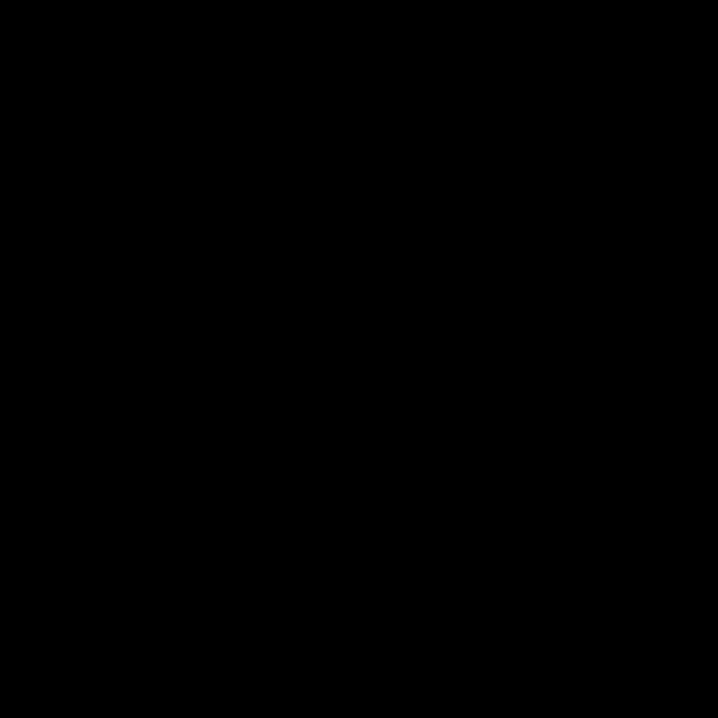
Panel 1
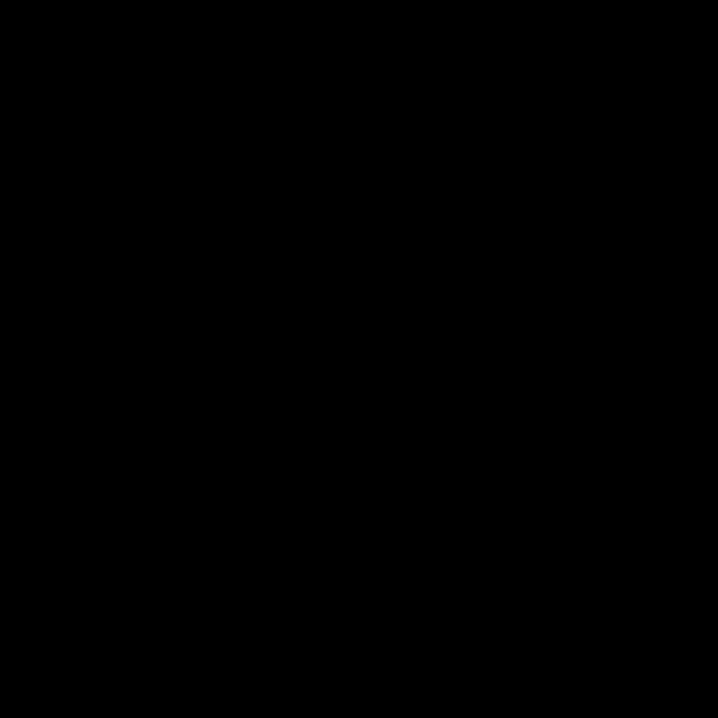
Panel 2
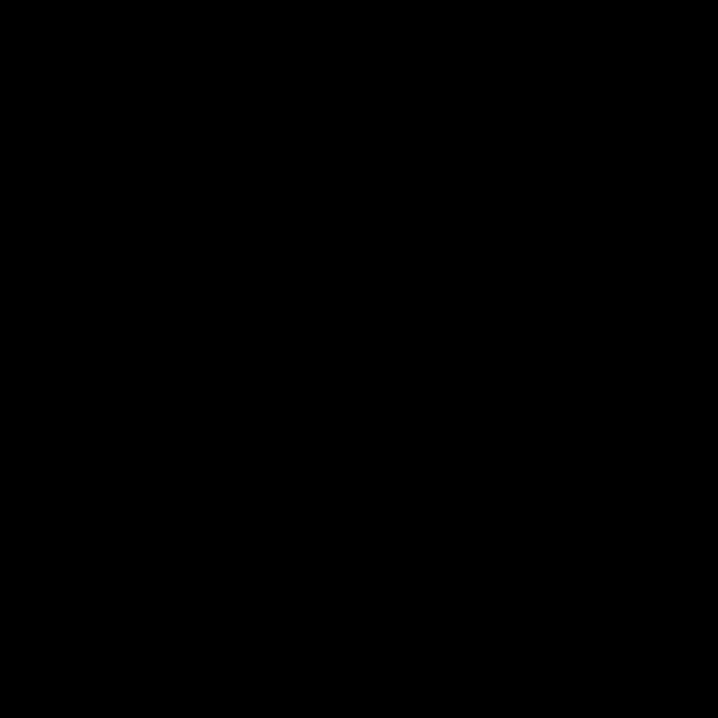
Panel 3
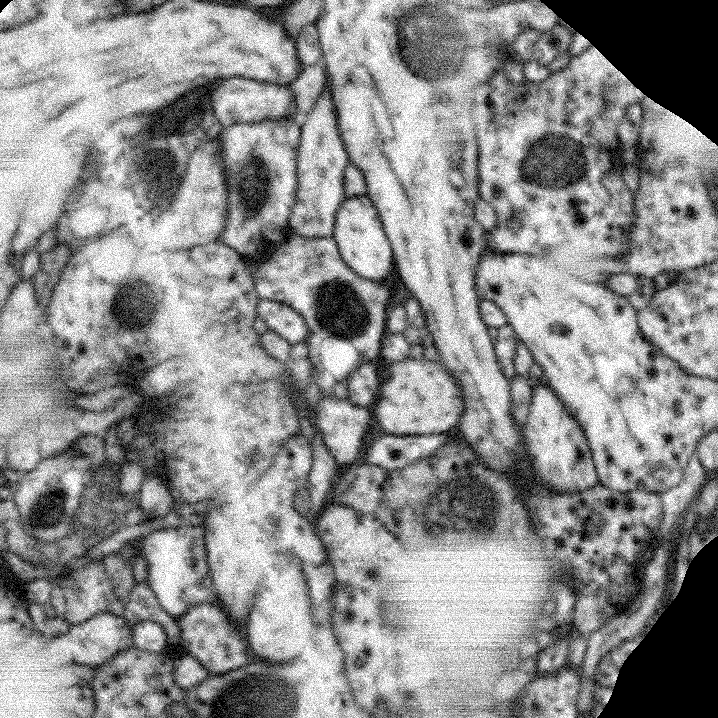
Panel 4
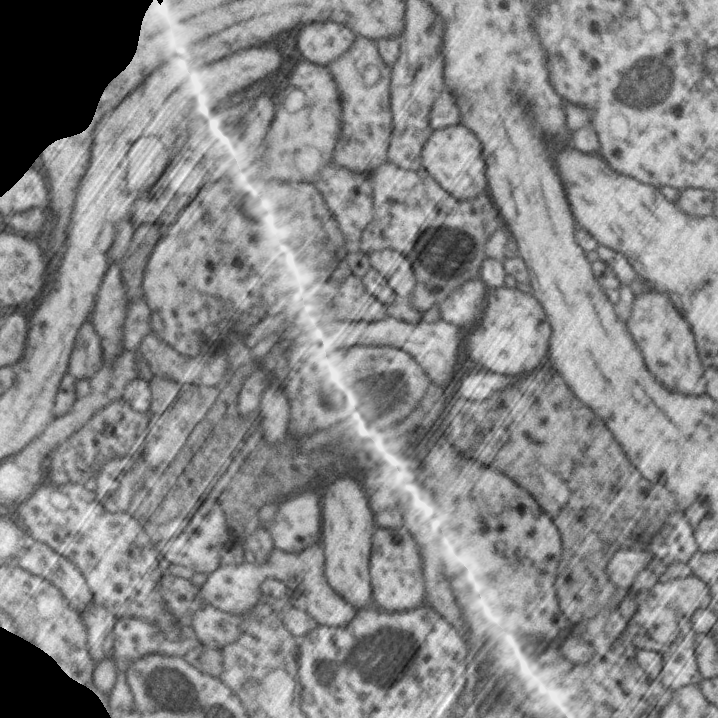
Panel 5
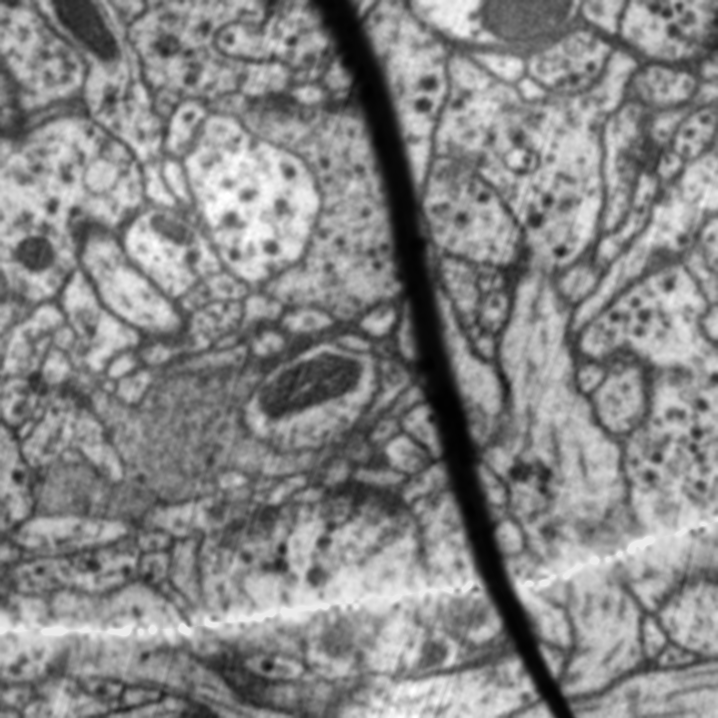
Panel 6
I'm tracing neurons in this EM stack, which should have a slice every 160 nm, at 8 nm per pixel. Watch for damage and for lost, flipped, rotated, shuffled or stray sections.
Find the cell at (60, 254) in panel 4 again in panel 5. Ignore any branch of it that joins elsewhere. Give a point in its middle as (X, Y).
(133, 263)

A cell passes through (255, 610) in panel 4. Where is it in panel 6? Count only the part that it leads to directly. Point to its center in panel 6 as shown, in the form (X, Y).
(179, 257)

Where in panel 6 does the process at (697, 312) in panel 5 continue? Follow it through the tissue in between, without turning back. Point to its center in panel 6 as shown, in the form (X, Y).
(570, 493)

